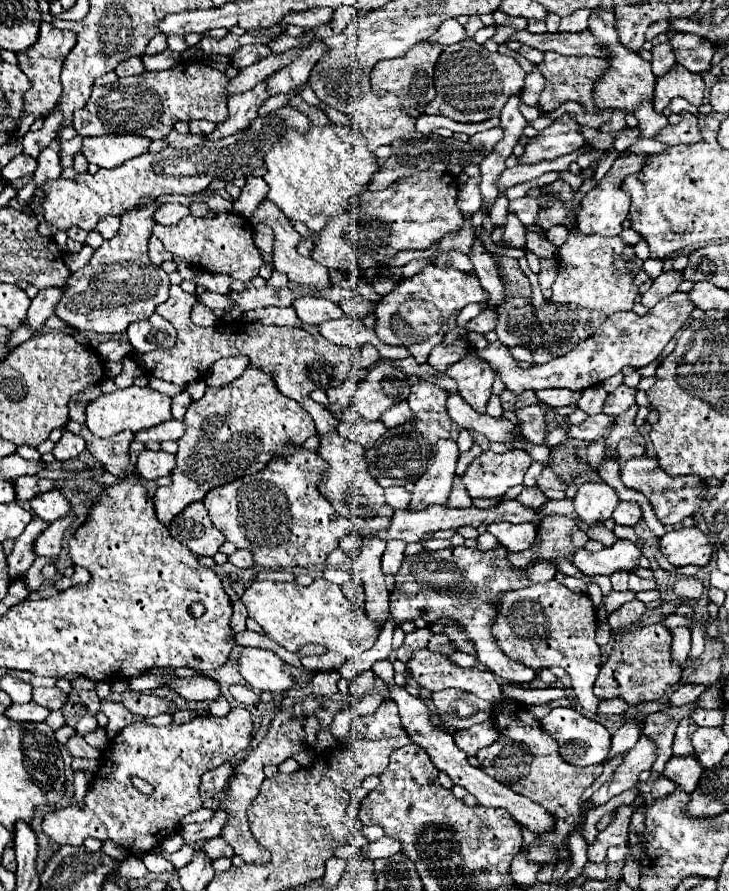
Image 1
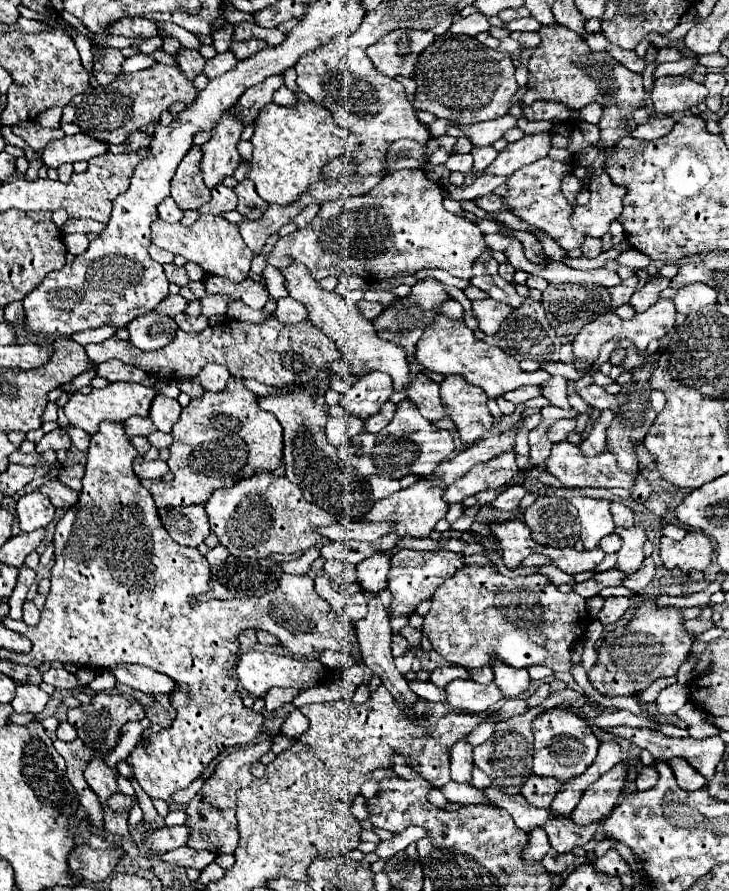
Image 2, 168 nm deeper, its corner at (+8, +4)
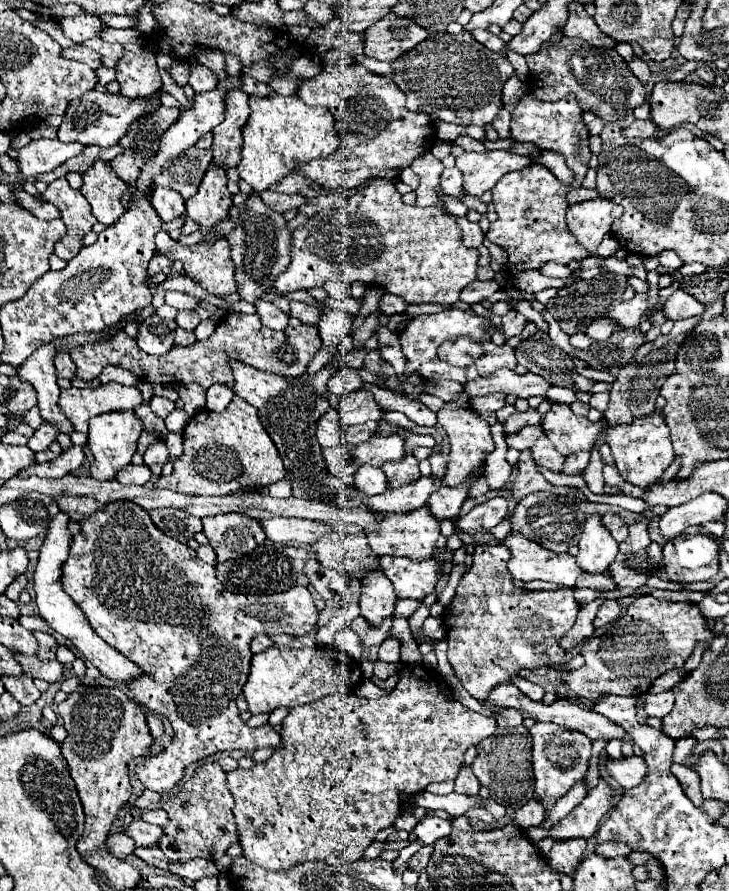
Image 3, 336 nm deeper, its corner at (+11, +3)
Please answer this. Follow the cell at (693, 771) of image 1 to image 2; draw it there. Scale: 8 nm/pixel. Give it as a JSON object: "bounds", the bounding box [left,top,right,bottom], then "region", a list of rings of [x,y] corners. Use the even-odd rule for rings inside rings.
{"bounds":[670,759,706,791],"region":[[[670,759],[670,767],[674,769],[674,775],[678,779],[678,785],[686,791],[698,791],[706,785],[706,779],[702,779],[702,775],[698,775],[698,771],[694,771],[694,767],[690,767],[690,763],[686,763],[686,759]]]}

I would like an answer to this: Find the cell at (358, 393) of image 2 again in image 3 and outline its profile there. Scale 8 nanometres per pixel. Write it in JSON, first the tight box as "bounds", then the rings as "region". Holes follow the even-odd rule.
{"bounds":[336,390,381,428],"region":[[[355,390],[355,392],[349,392],[347,396],[343,396],[336,410],[343,428],[381,418],[381,408],[377,406],[373,394],[365,392],[365,390]]]}

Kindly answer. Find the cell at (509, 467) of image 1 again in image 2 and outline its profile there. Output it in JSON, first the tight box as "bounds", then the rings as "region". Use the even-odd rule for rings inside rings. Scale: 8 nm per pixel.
{"bounds":[442,451,518,505],"region":[[[508,451],[502,453],[486,463],[474,465],[462,479],[458,479],[454,485],[450,485],[442,499],[452,505],[452,503],[462,503],[466,497],[476,495],[486,489],[498,489],[506,481],[518,475],[518,465],[516,465],[516,453]]]}

